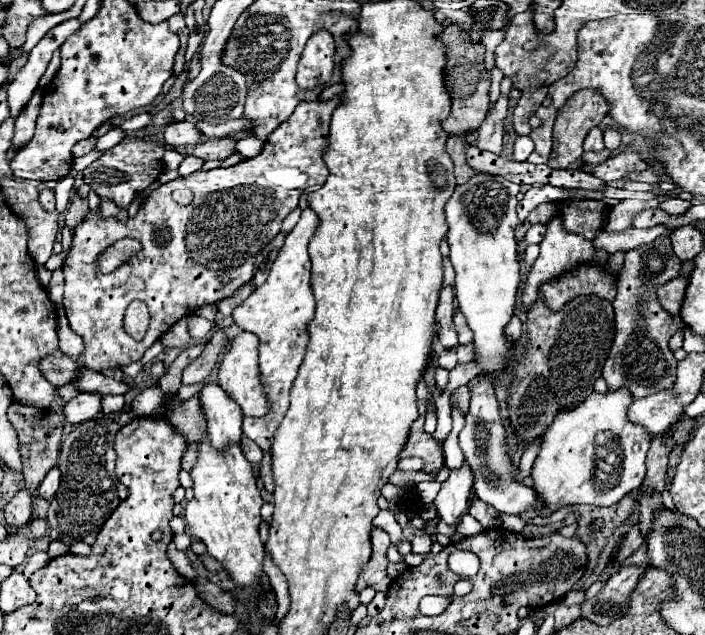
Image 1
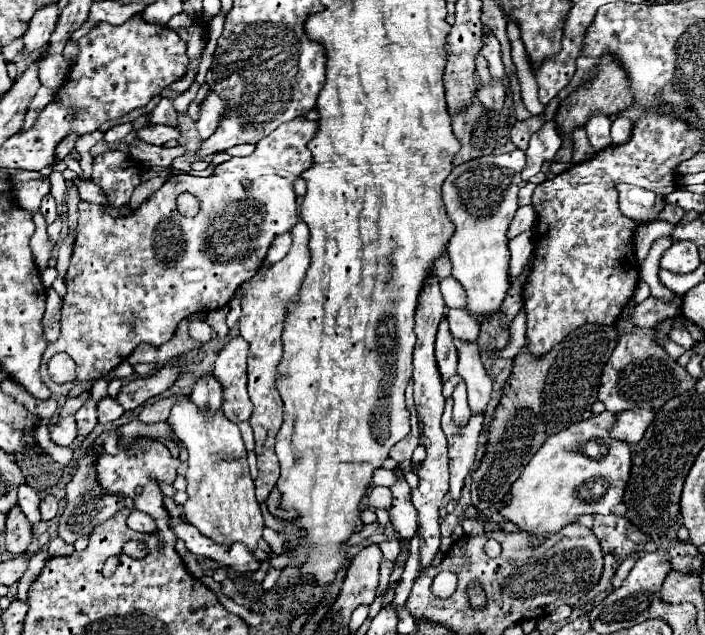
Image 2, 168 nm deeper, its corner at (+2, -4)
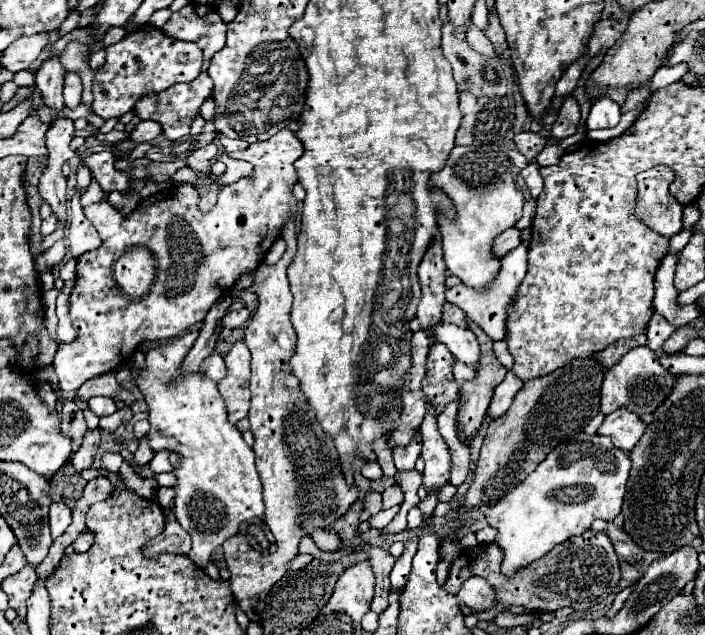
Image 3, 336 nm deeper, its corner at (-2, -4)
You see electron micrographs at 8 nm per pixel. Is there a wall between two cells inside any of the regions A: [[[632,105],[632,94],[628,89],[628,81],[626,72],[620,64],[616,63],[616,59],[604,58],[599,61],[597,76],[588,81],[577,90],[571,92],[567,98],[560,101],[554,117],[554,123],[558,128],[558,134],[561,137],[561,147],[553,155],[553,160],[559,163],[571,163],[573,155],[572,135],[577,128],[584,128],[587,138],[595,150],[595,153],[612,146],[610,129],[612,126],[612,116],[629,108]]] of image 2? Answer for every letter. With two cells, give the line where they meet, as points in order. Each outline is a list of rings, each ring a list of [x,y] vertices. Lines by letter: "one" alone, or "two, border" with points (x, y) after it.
A: two, border (611, 117), (596, 112), (584, 124), (584, 127)

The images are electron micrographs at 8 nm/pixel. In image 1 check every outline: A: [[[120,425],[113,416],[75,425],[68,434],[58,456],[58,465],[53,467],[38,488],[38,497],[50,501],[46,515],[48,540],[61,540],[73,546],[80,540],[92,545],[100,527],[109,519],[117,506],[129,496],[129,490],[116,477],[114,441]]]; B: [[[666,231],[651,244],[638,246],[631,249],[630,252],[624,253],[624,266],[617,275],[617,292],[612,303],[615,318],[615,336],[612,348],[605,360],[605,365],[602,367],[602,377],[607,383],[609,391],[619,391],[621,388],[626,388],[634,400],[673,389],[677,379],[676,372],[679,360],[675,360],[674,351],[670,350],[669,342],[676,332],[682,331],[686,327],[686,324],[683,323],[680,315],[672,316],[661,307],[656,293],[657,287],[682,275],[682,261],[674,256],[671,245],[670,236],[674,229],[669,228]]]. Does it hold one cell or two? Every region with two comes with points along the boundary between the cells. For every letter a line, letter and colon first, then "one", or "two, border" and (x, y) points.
A: two, border (58, 466), (60, 472), (59, 485), (50, 500)
B: one

